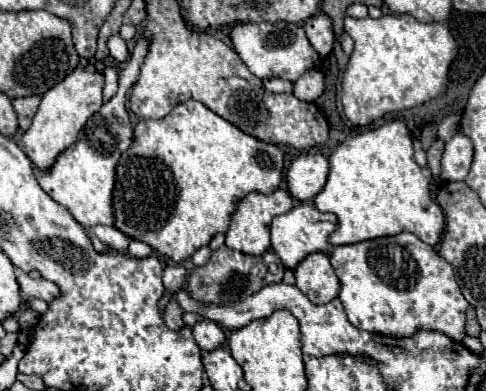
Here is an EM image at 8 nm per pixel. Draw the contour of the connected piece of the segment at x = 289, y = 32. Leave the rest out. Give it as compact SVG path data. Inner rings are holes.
M238 23L232 27L230 39L232 39L234 49L240 55L240 59L246 63L246 67L258 79L280 77L280 79L294 83L306 71L321 67L320 55L310 45L302 25L294 25L294 23L278 23L278 25L274 25L274 23Z

